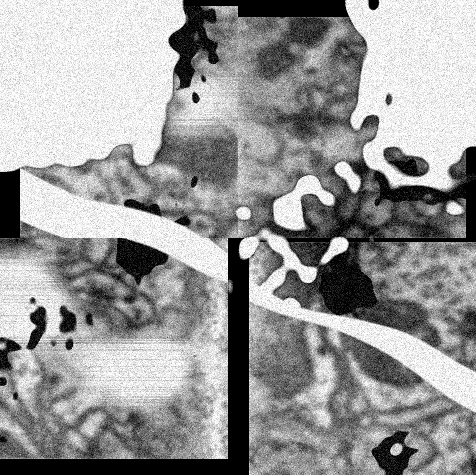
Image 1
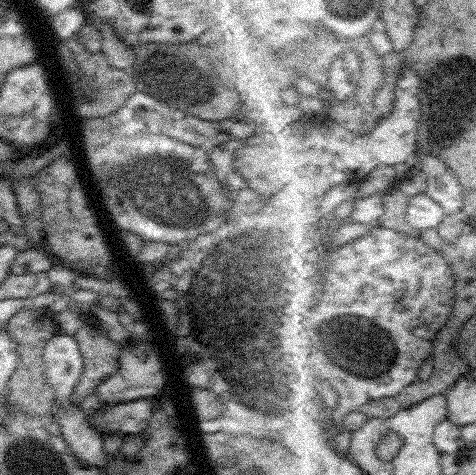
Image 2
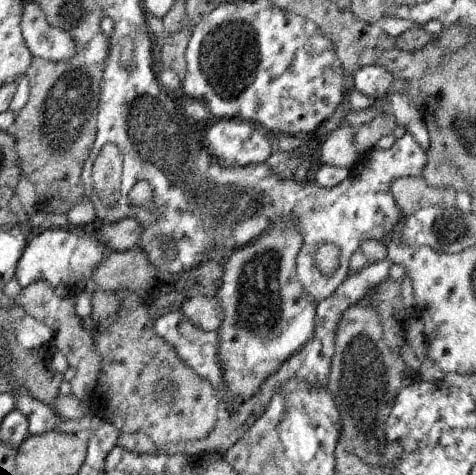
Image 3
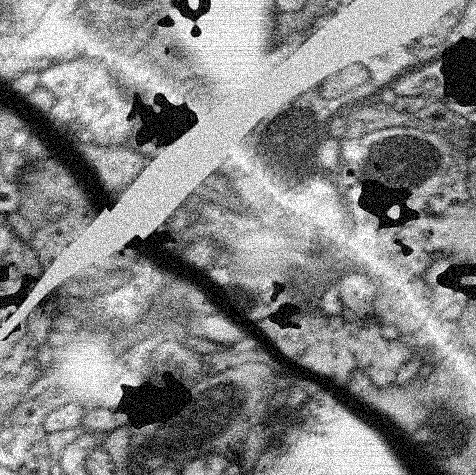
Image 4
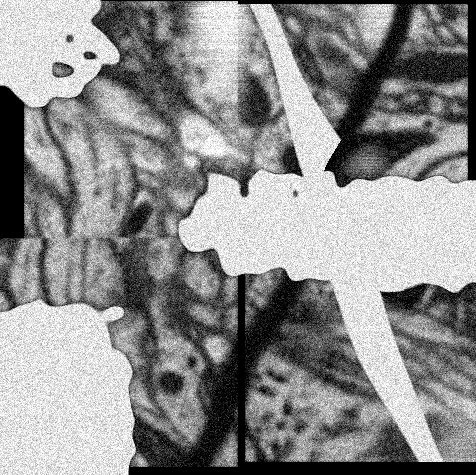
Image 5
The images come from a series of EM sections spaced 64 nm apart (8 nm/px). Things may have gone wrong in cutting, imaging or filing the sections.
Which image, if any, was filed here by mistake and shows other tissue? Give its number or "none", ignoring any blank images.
5

